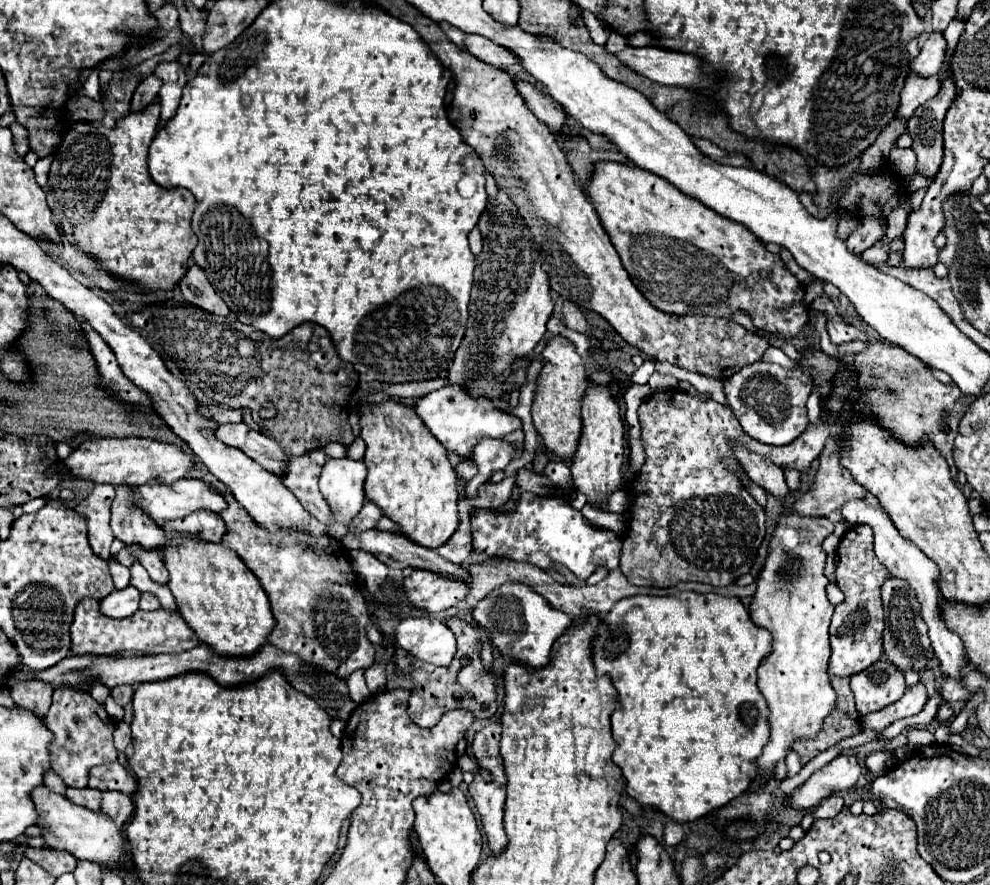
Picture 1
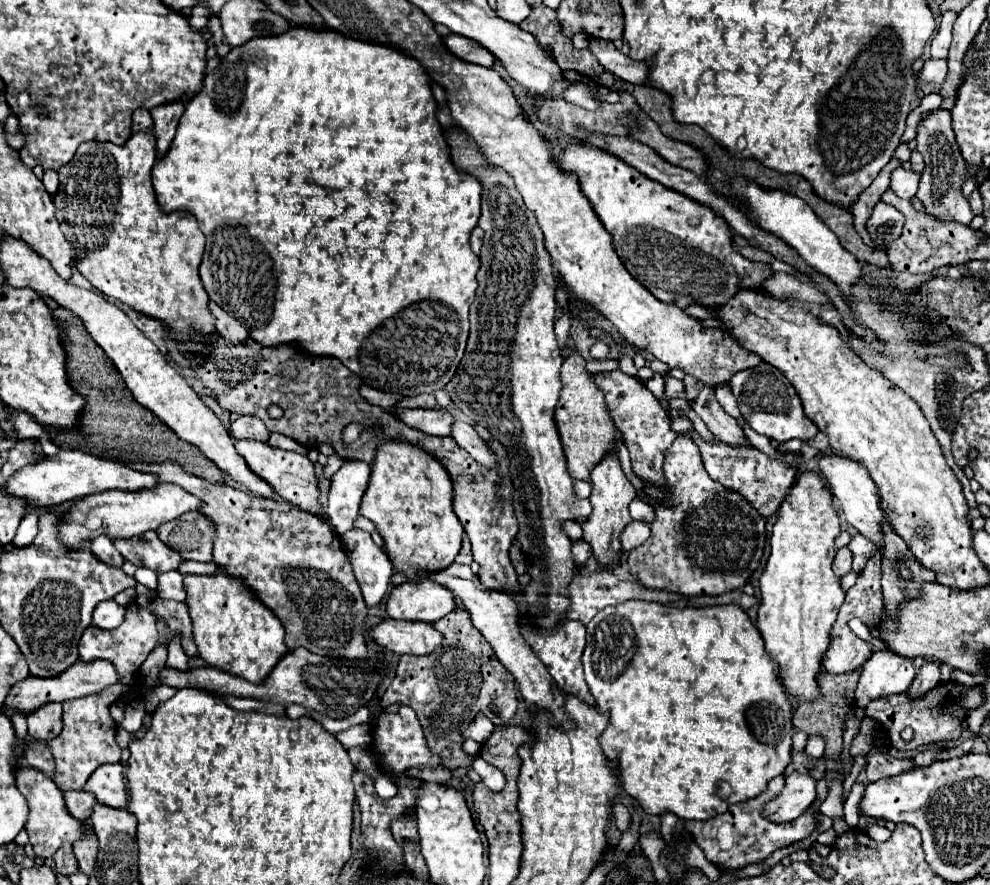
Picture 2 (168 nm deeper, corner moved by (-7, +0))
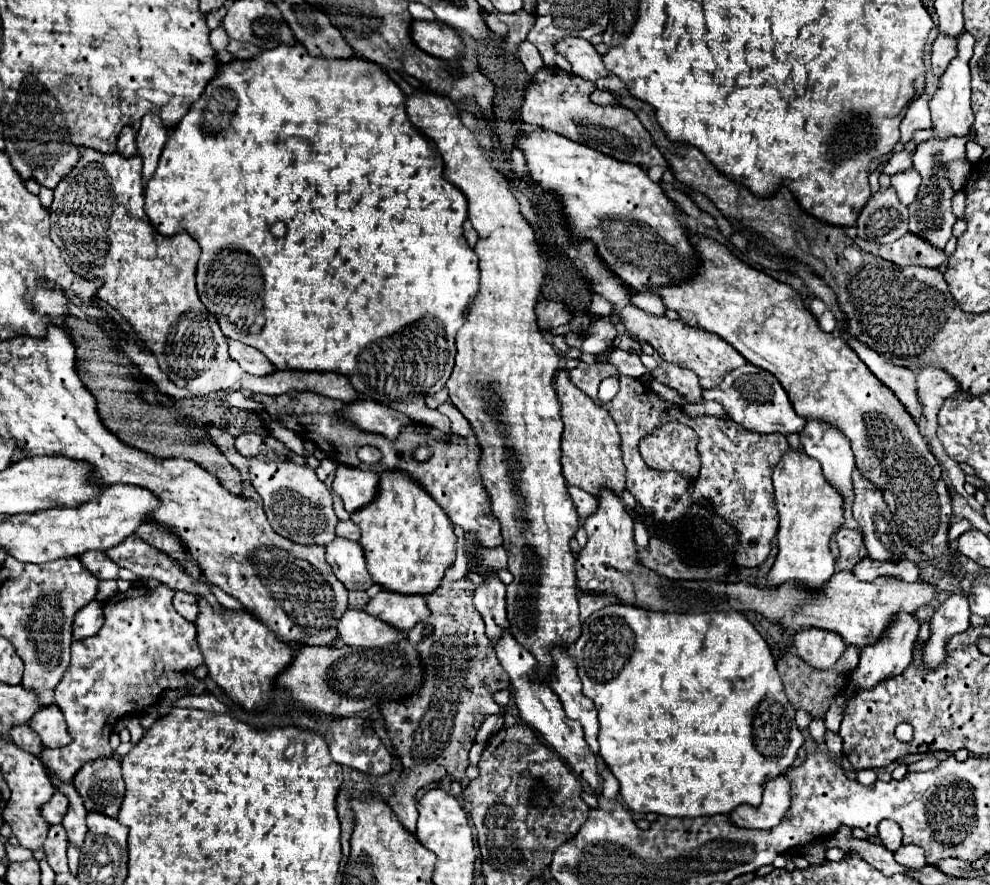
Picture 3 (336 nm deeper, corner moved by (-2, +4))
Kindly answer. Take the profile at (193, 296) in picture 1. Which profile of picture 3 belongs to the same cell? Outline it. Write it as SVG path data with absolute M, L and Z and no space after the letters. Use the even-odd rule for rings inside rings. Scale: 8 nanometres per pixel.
M229 341L229 353L249 375L263 377L263 375L275 373L275 365L271 365L271 361L263 353L259 353L249 345L243 345L239 341Z

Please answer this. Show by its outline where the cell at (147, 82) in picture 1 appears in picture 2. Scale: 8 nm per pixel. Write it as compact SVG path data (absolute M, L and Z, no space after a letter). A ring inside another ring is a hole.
M138 107L132 115L132 129L134 131L142 131L142 129L150 129L152 127L152 117L150 117L150 111L146 107Z

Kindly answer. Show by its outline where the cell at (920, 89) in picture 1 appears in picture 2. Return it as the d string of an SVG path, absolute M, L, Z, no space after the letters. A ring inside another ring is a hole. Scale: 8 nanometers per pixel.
M928 59L924 63L924 67L922 67L922 71L918 73L916 83L918 85L932 83L934 87L942 87L946 75L948 75L948 67L946 67L946 61L944 59Z

